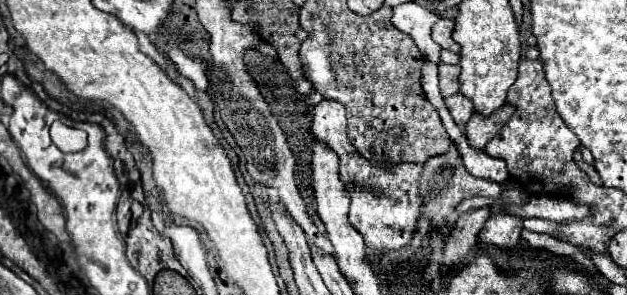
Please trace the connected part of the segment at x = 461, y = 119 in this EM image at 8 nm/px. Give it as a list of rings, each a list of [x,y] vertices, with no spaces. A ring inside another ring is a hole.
[[[453,94],[453,96],[449,96],[449,98],[445,100],[445,104],[447,104],[453,120],[457,122],[457,126],[459,126],[459,128],[465,128],[467,122],[469,122],[469,118],[471,118],[473,112],[475,112],[475,110],[473,110],[473,102],[469,102],[469,98],[465,98],[463,94]]]

